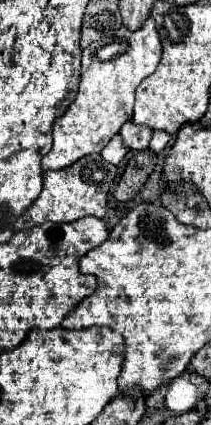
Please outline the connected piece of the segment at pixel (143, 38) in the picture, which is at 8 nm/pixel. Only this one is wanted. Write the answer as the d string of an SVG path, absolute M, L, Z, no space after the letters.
M151 17L137 31L121 27L115 33L115 39L125 41L127 51L107 61L101 61L95 55L103 43L93 43L87 49L83 49L79 91L71 107L65 111L65 115L61 115L53 125L53 147L41 161L45 171L63 169L73 165L77 159L85 155L101 153L101 149L113 139L113 135L119 133L121 125L131 119L135 89L145 77L149 77L157 69L161 59L161 41L155 29L155 21Z

